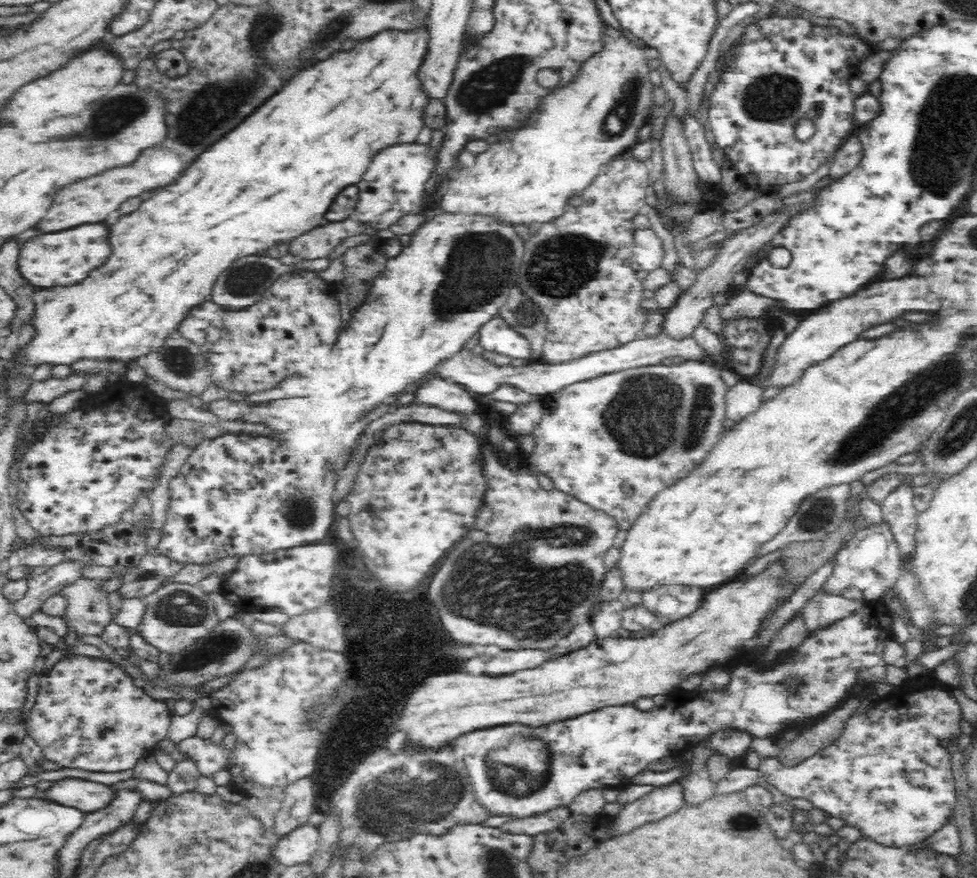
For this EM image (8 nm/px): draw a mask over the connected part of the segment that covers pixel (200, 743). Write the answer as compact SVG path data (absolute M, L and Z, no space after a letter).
M204 736L185 738L178 743L179 756L194 759L194 763L200 771L200 775L212 777L218 770L224 770L227 766L230 750L222 744L212 744Z

